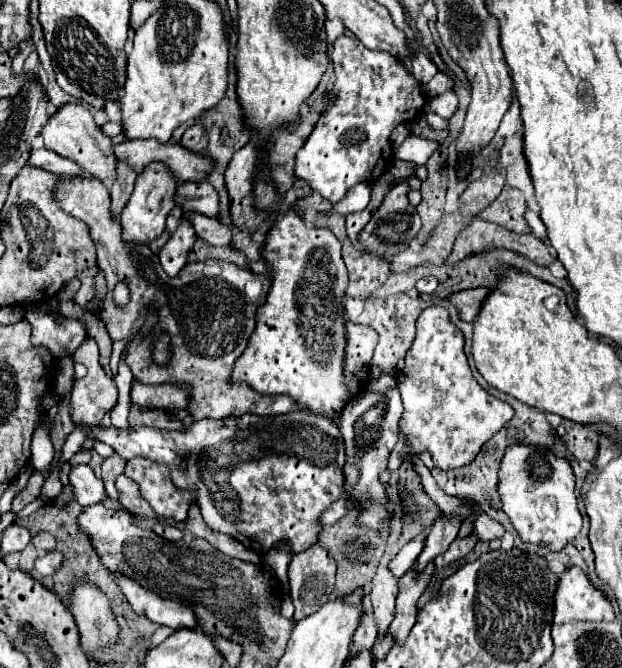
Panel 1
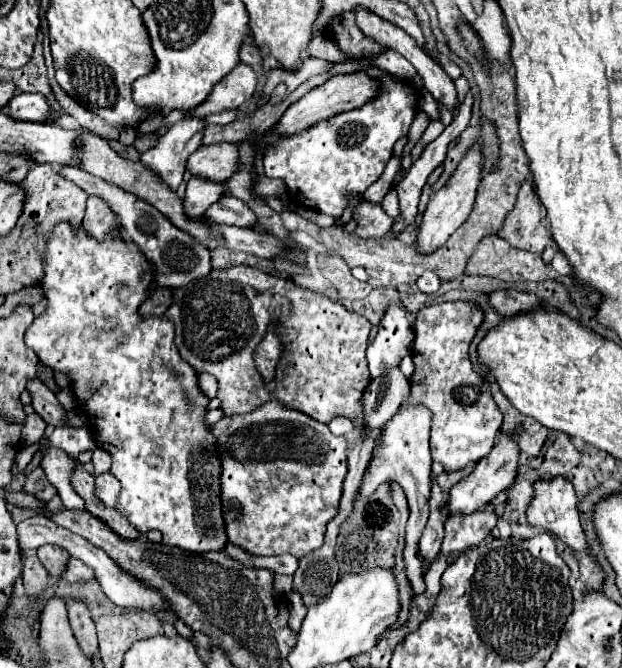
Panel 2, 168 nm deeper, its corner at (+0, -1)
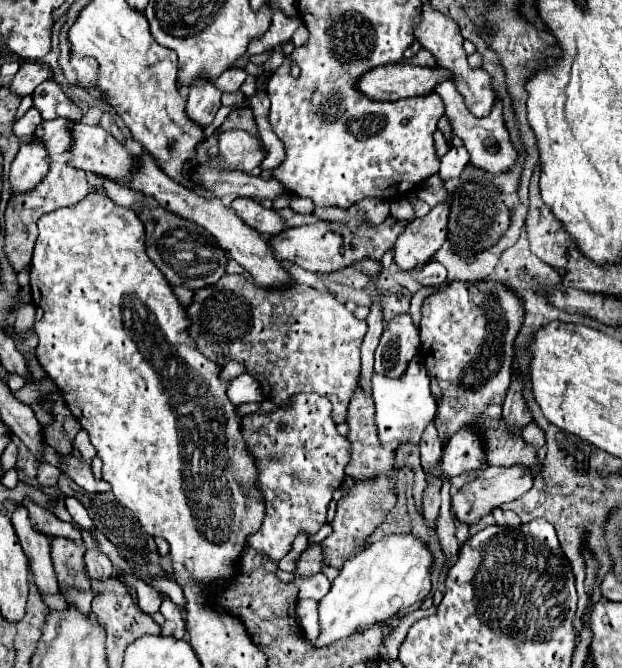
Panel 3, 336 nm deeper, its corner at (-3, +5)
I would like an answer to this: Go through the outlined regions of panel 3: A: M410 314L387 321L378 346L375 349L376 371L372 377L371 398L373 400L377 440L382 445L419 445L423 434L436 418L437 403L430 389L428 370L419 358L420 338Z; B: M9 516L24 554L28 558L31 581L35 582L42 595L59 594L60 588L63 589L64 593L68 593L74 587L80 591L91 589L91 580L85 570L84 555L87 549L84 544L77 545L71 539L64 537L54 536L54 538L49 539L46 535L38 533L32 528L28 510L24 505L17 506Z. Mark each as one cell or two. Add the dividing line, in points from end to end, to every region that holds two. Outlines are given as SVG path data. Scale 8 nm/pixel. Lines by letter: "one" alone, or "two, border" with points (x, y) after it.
A: two, border (418, 356), (407, 365), (403, 373), (397, 378), (384, 375)
B: two, border (49, 539), (51, 563), (60, 587)

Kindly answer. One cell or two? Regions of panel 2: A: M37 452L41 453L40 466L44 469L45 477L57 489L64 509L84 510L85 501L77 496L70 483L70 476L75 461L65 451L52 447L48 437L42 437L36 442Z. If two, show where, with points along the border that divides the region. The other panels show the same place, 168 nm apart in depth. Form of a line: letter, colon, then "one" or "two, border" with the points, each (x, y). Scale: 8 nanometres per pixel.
A: one

